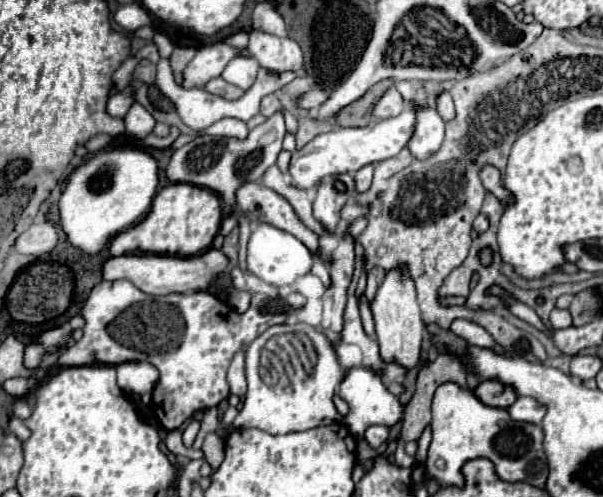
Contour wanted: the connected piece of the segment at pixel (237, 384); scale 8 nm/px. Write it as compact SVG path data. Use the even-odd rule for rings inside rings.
M238 351L228 369L228 385L230 393L242 397L246 393L246 377L244 377L244 351Z

